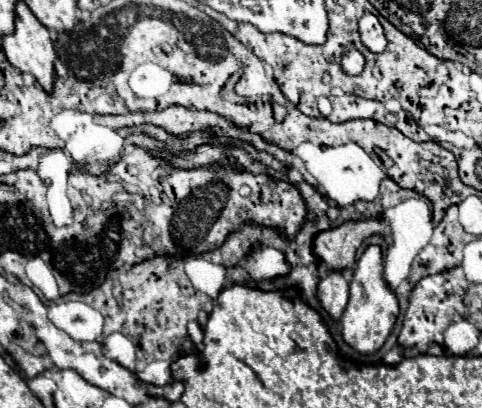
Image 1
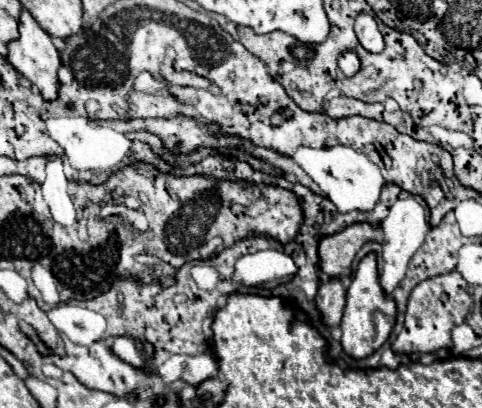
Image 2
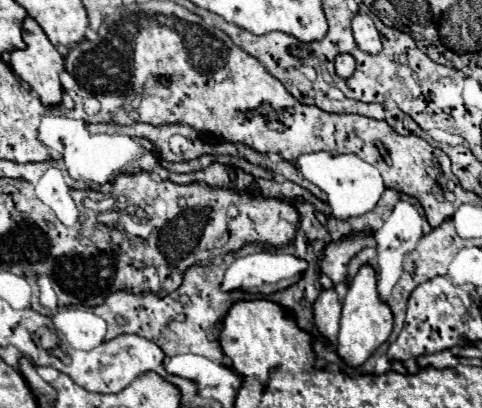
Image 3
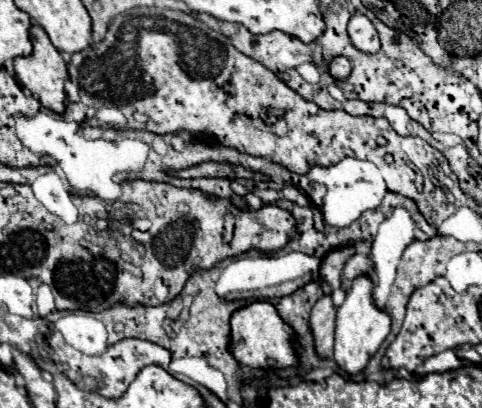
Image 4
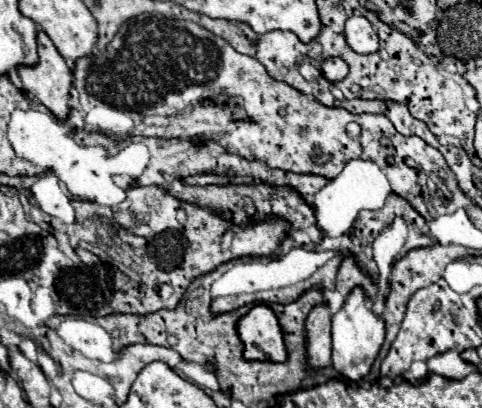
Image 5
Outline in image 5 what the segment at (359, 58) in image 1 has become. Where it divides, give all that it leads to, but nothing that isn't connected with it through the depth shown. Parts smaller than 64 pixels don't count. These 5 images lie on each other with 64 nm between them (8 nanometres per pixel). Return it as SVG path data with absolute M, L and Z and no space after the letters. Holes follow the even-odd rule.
M328 58L322 62L320 66L320 74L328 80L328 82L338 82L344 80L348 74L348 64L344 64L344 60L340 58Z

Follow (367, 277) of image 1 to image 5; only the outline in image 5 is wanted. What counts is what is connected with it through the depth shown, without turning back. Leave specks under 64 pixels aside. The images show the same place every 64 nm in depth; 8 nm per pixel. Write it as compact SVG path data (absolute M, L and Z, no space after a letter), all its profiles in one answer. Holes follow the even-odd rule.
M354 288L346 298L344 306L340 308L340 312L332 316L332 368L344 378L358 382L370 372L382 342L384 342L384 320L374 316L372 310L366 308L366 296L362 288Z

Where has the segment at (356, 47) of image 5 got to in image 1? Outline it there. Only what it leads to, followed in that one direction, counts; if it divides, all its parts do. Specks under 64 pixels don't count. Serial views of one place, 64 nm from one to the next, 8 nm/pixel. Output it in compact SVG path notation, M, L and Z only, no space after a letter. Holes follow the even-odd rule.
M364 14L358 20L358 32L360 32L362 44L370 52L384 52L384 48L386 48L384 30L382 30L382 26L380 26L380 22L378 22L378 18L374 14Z

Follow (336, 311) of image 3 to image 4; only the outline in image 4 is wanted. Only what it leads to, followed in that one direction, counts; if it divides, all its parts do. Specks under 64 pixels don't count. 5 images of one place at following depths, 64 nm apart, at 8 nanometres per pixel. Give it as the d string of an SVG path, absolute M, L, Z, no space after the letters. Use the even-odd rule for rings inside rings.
M330 296L320 298L310 312L310 330L314 334L314 348L320 358L332 358L336 308Z

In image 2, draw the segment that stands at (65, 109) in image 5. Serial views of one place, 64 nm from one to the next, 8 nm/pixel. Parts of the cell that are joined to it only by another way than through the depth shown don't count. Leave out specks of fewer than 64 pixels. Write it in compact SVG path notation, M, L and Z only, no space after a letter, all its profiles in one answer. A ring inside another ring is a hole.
M28 10L20 16L20 38L8 44L8 62L24 76L28 78L42 94L44 100L56 100L58 98L58 68L60 68L60 54L52 44L52 38L36 24L32 14Z

